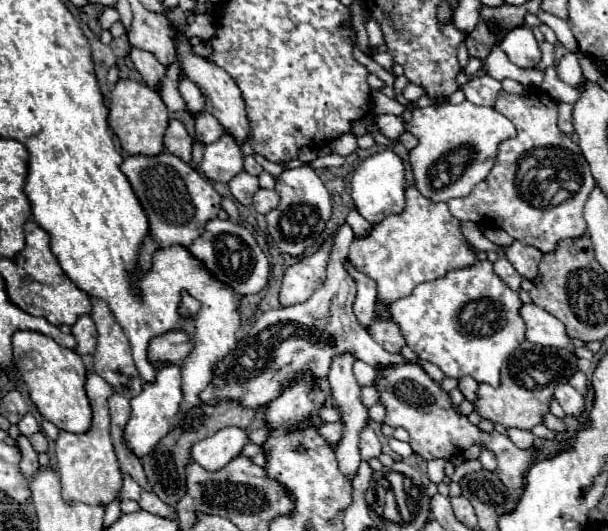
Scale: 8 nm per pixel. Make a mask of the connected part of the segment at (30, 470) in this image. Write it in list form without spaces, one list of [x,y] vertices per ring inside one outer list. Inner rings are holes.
[[[20,435],[18,439],[18,447],[22,451],[22,461],[20,461],[20,473],[32,481],[32,475],[36,475],[36,471],[40,471],[40,463],[38,463],[38,453],[32,449],[28,437]]]

